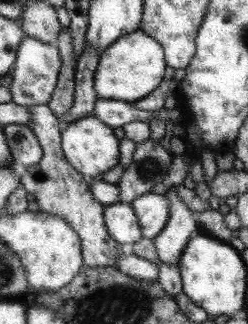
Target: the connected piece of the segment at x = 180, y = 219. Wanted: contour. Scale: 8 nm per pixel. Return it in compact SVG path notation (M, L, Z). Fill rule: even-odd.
M174 187L157 189L169 203L169 214L161 231L152 239L160 263L176 265L181 250L194 235L201 233L201 229L185 203L181 202Z

